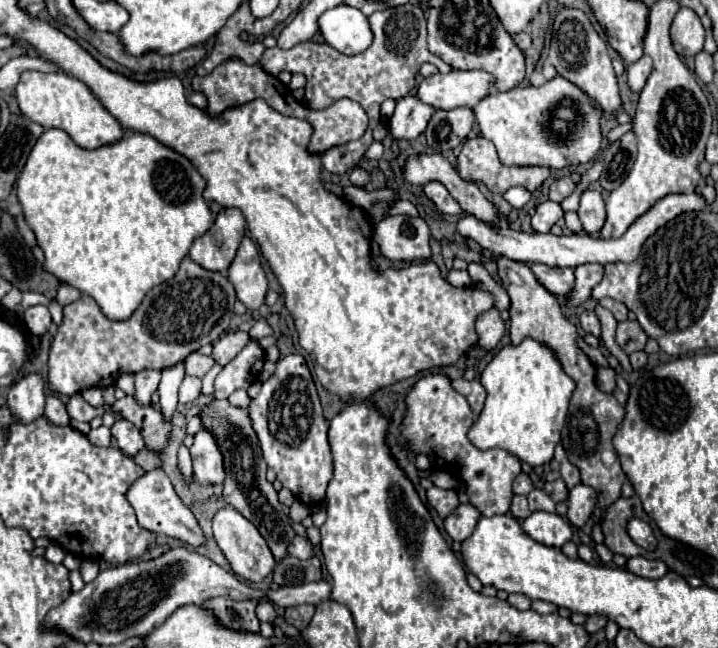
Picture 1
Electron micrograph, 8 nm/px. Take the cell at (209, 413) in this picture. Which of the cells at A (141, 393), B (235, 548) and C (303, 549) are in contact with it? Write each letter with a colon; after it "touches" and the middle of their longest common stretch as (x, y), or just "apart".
A: apart
B: touches (257, 530)
C: touches (289, 544)

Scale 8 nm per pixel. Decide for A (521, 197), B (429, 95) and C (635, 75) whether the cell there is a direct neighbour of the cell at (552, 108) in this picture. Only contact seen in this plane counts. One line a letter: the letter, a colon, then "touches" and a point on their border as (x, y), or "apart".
A: apart
B: touches (481, 98)
C: apart

